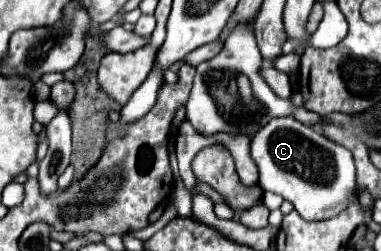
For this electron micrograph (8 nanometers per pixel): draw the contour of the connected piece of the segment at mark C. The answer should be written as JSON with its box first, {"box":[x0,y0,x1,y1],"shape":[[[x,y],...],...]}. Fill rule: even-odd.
{"box":[252,116,354,220],"shape":[[[292,116],[272,118],[252,136],[252,160],[258,166],[258,186],[290,200],[304,220],[332,218],[354,200],[354,160],[350,150],[338,146],[312,126]]]}

